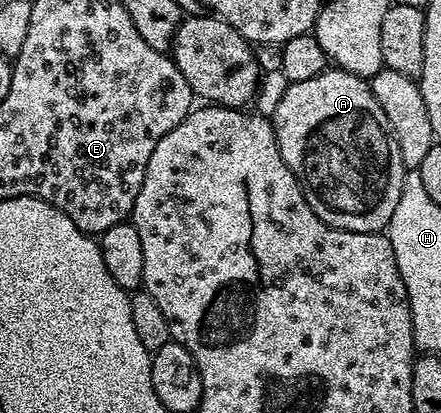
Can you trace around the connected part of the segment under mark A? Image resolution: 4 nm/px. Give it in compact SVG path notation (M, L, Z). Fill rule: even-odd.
M328 68L309 80L292 82L286 88L288 90L280 96L275 106L275 135L281 156L299 177L303 194L313 212L317 212L317 216L333 228L366 234L386 231L391 223L393 208L397 208L397 200L401 200L405 167L401 160L401 148L397 148L389 120L385 112L381 112L381 104L377 104L370 85L349 72Z

